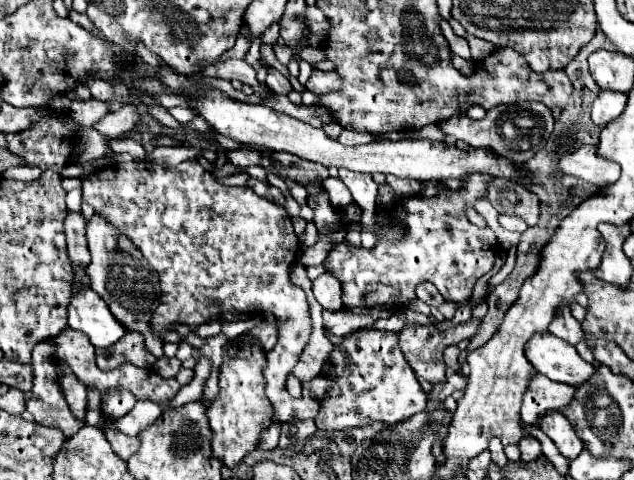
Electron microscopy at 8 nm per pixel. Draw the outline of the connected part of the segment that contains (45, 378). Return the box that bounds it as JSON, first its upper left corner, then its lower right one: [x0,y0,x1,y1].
[26,339,84,439]

